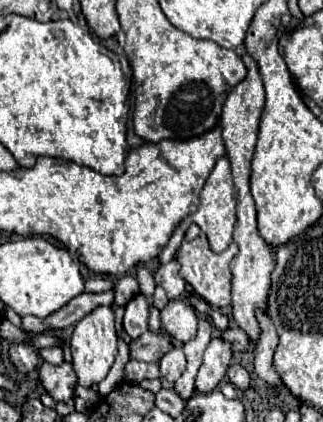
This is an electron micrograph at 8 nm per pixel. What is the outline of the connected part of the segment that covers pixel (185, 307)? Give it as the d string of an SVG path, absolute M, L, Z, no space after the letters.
M172 300L168 306L160 312L164 330L180 344L192 340L196 336L198 318L190 302L186 300Z

